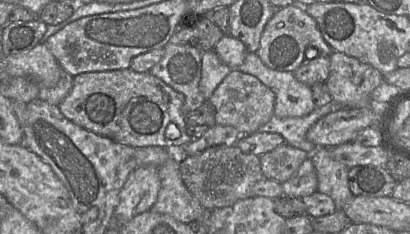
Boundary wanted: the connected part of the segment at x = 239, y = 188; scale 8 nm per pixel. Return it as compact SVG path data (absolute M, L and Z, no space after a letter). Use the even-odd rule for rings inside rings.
M237 145L215 146L180 162L182 180L189 192L206 210L233 205L253 196L253 187L264 179L259 156L242 152Z

